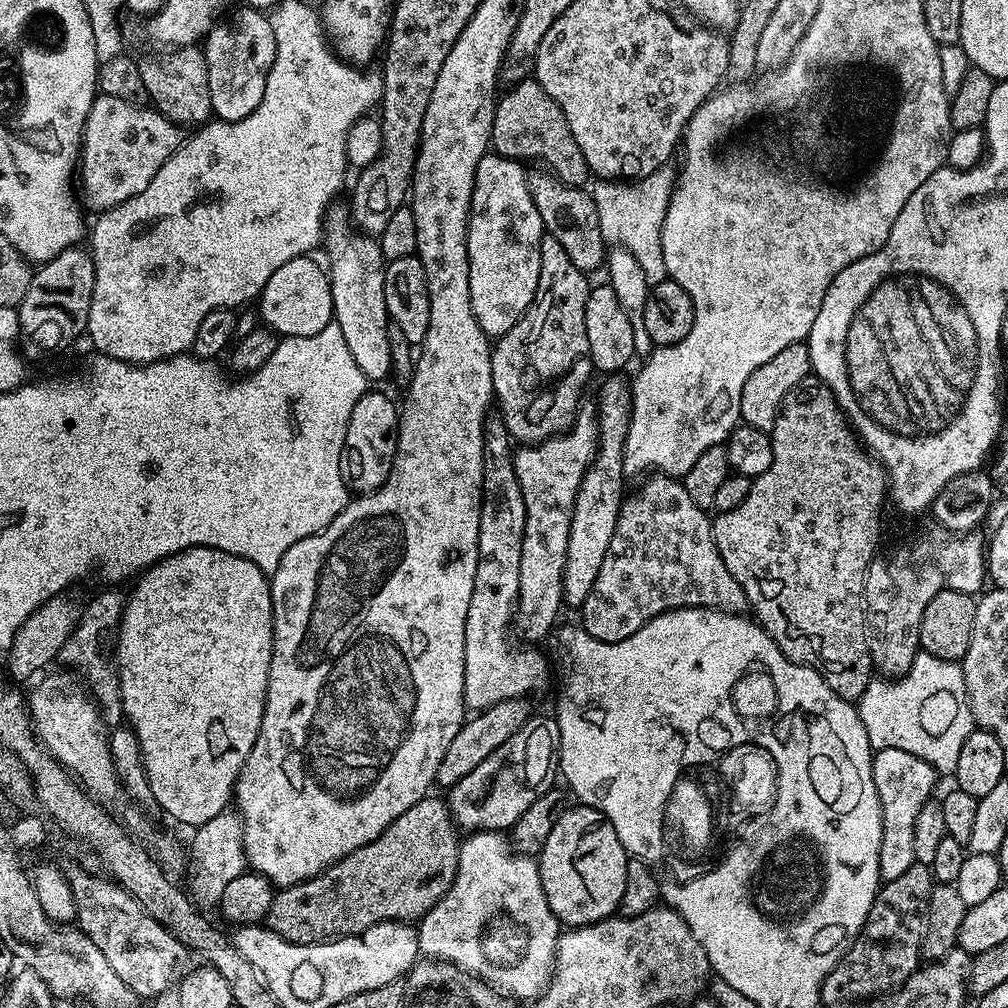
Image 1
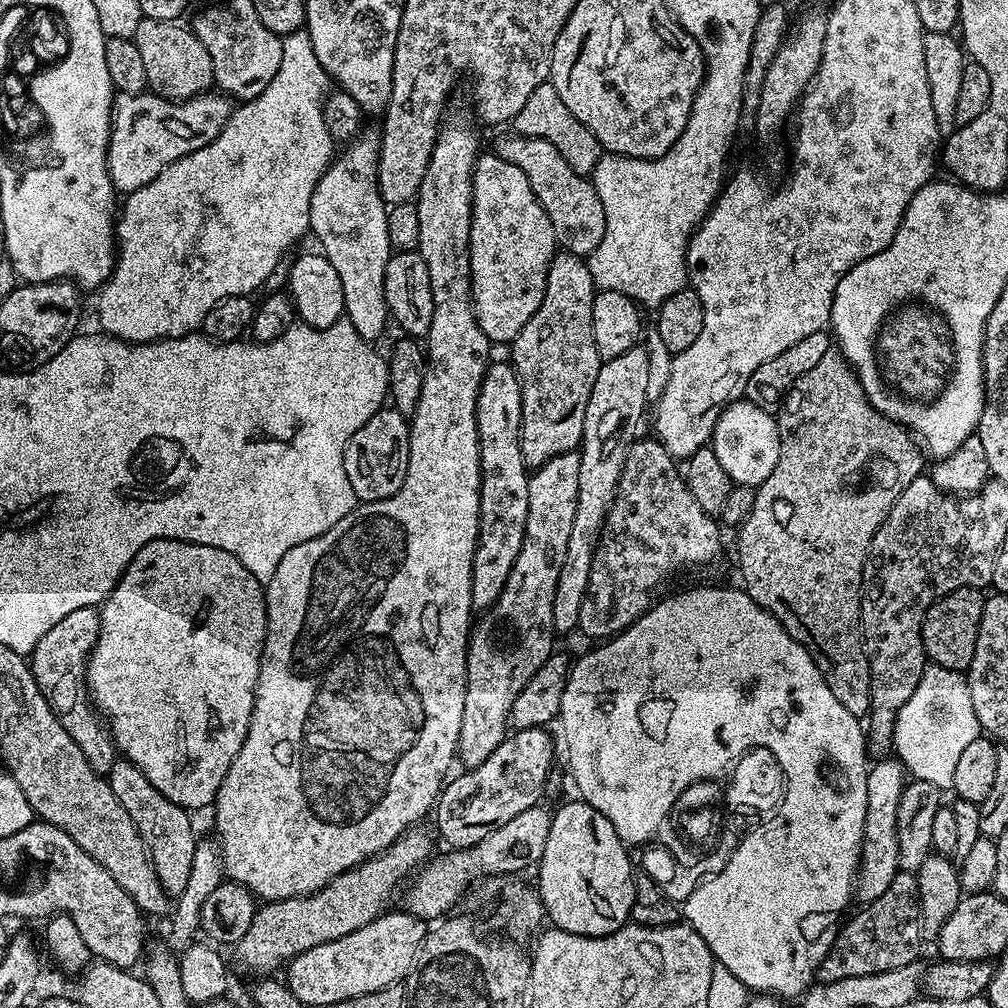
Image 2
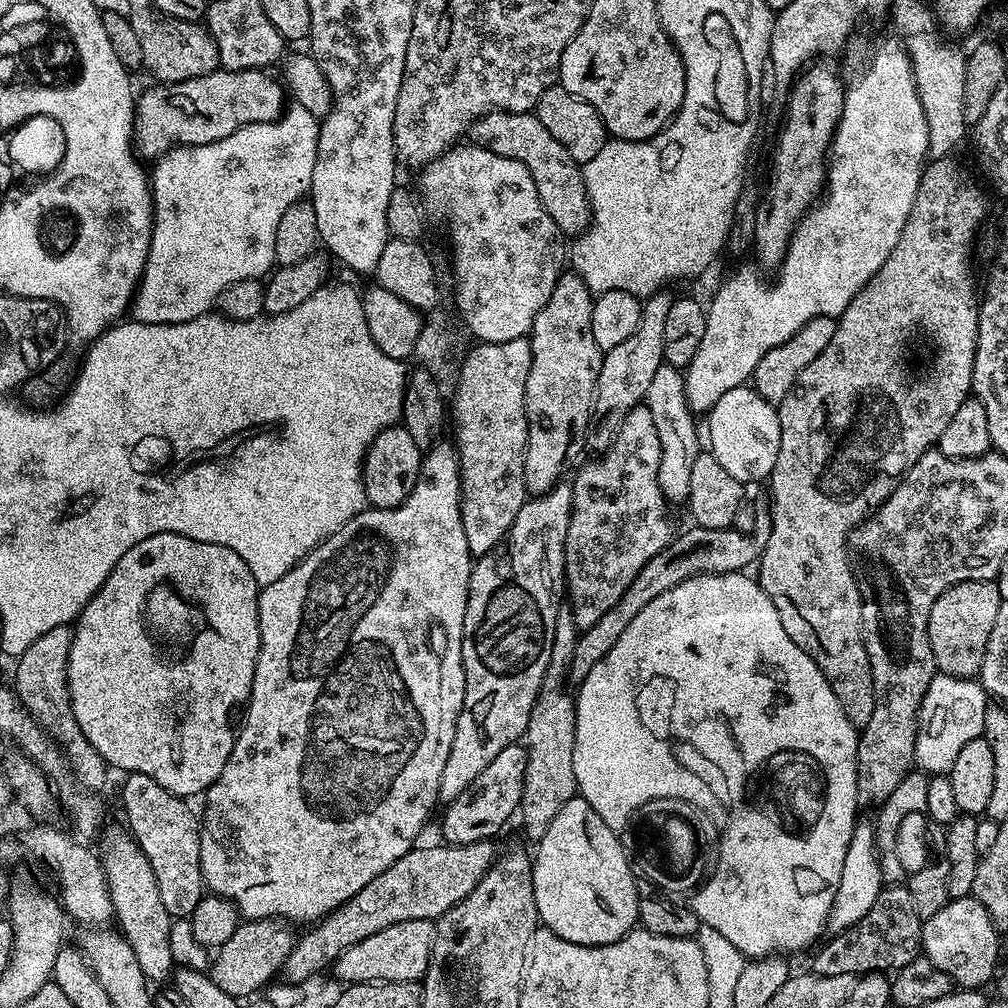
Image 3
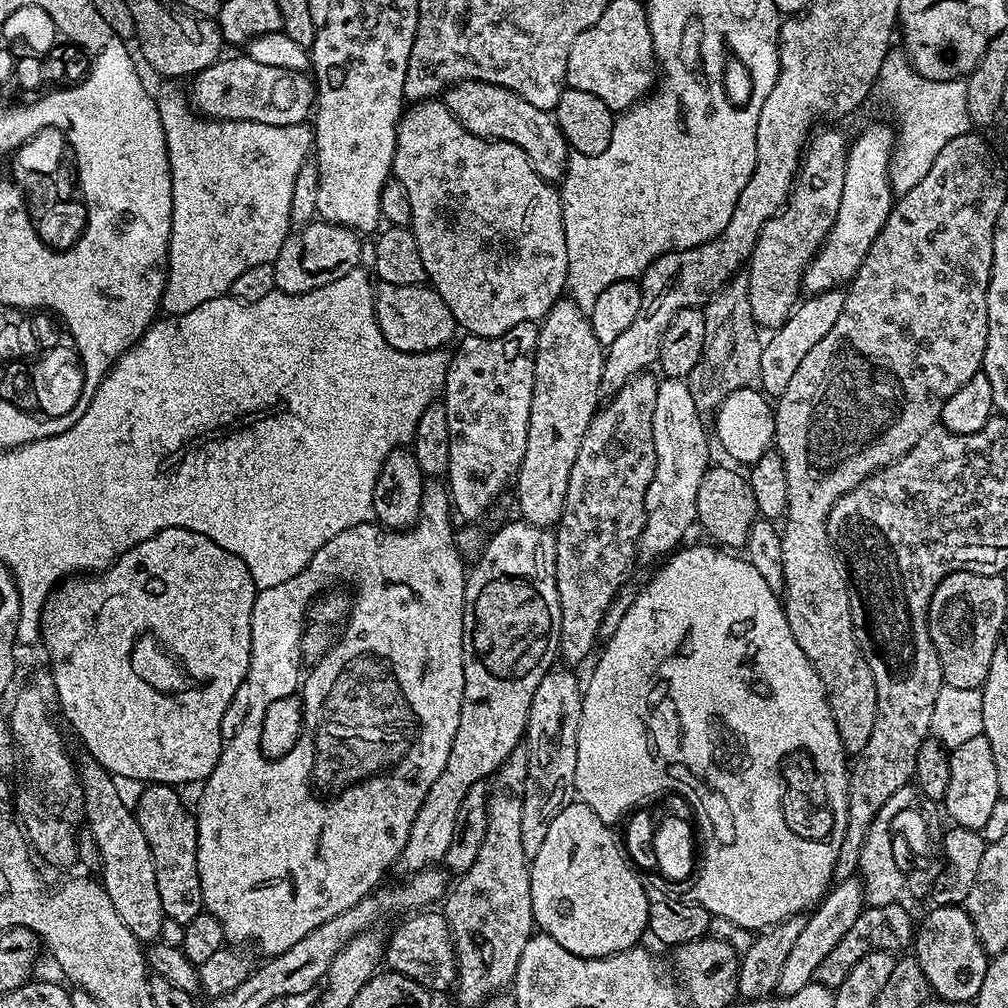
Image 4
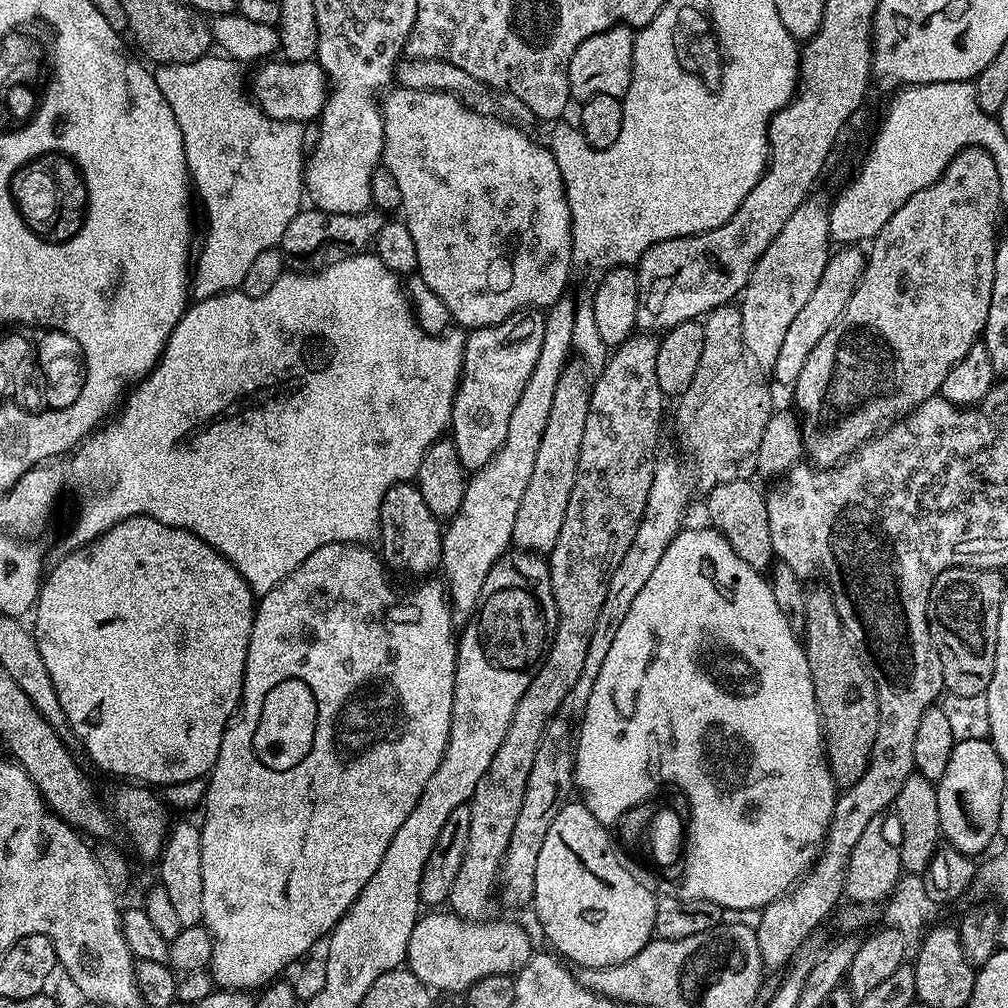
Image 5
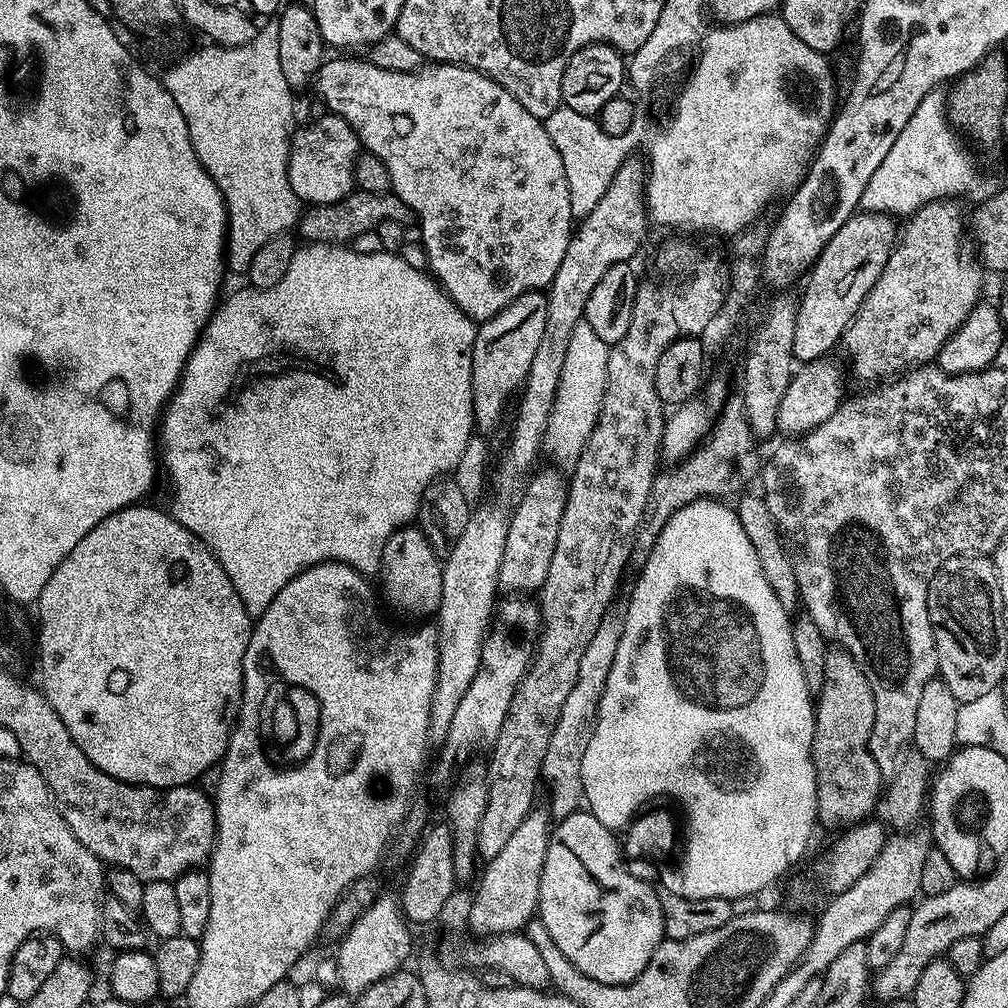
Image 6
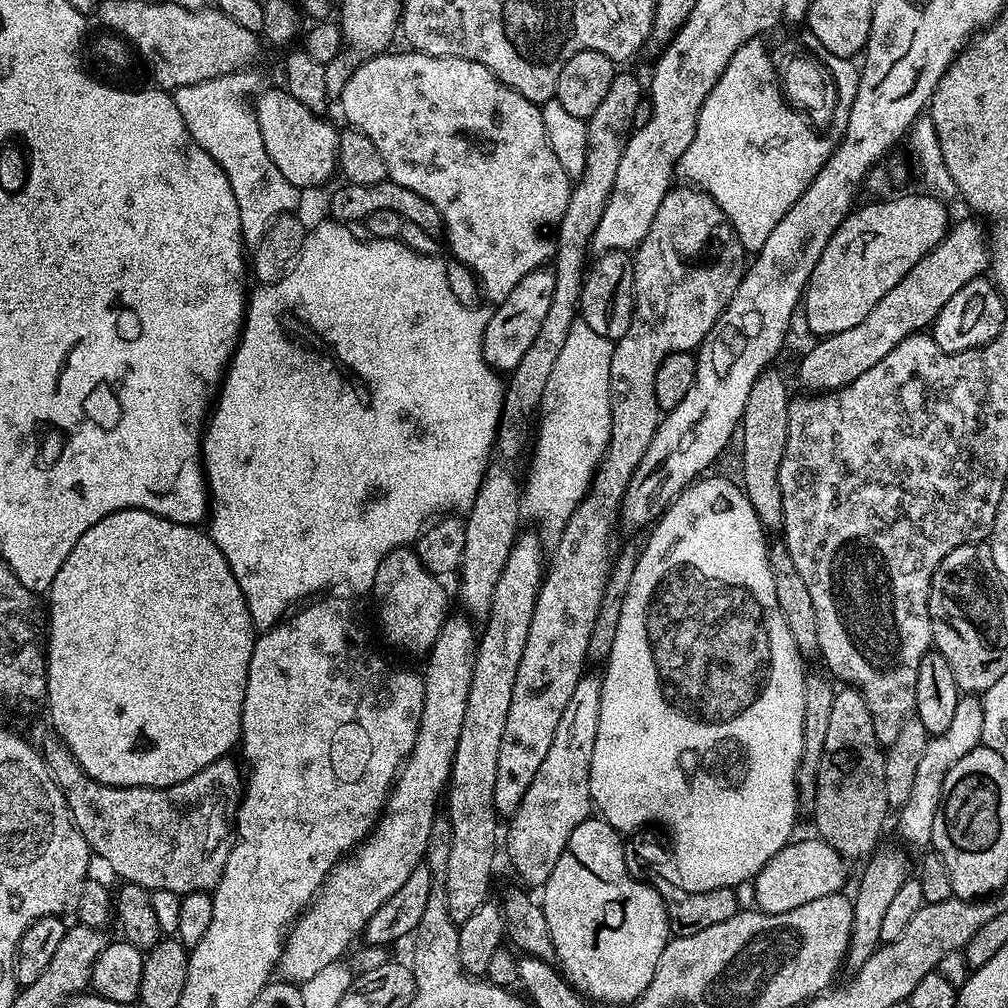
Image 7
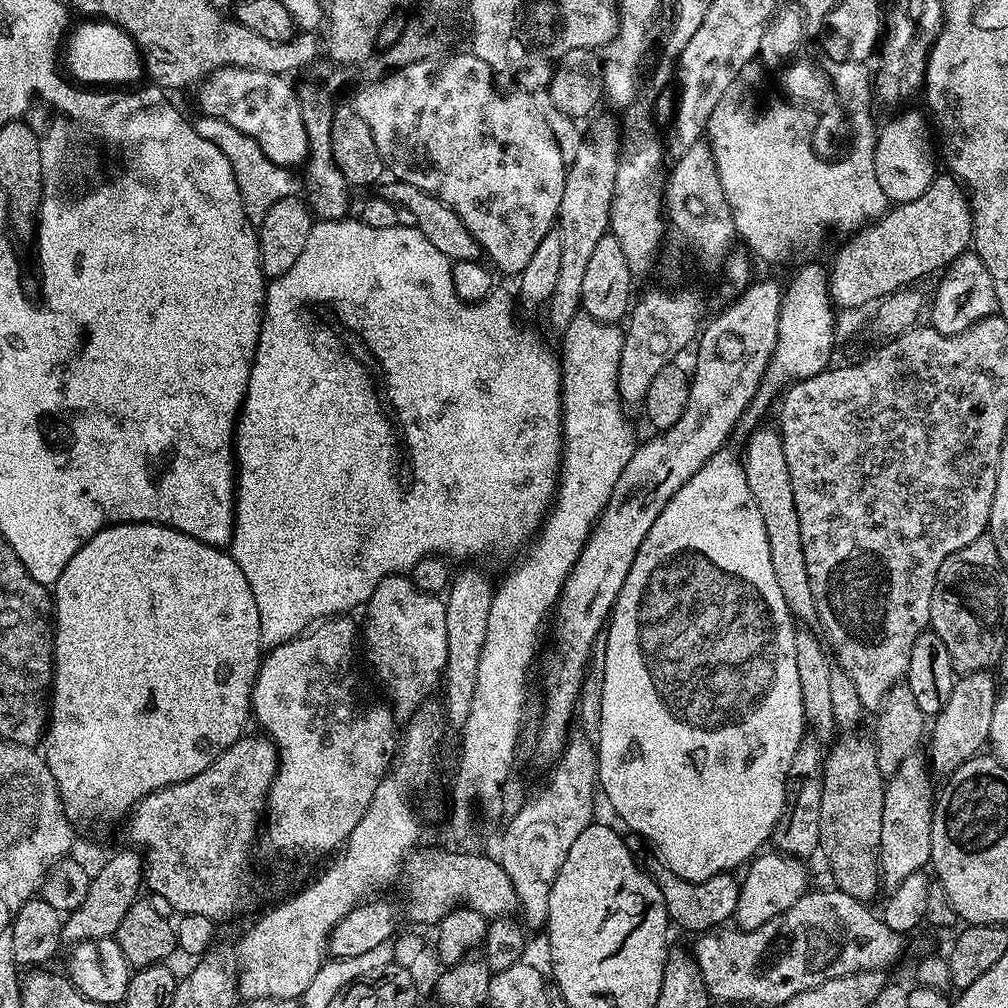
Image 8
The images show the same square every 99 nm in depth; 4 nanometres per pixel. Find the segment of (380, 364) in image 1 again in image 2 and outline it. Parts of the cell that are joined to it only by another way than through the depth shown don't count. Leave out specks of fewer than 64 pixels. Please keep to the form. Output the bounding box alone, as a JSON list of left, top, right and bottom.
[310,131,394,342]

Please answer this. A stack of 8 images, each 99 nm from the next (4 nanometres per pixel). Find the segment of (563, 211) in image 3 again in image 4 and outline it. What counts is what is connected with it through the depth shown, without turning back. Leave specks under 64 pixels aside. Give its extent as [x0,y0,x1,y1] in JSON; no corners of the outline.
[442,80,570,181]

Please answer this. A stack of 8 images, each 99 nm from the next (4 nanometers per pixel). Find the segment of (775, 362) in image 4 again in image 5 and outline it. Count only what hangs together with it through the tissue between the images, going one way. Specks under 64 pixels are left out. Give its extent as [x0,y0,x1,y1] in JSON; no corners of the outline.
[771,246,866,385]

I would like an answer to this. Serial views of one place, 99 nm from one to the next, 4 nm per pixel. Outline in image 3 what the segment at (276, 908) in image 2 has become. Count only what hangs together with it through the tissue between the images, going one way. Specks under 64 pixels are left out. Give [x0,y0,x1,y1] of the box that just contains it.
[210,920,297,998]

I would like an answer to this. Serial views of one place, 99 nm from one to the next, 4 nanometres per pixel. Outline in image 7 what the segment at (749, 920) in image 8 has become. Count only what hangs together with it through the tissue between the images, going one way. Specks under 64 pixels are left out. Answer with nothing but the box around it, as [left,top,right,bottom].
[754,838,848,915]

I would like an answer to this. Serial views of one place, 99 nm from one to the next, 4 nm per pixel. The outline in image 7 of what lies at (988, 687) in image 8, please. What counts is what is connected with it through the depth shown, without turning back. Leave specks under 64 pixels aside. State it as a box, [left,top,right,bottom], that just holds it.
[899,694,984,848]

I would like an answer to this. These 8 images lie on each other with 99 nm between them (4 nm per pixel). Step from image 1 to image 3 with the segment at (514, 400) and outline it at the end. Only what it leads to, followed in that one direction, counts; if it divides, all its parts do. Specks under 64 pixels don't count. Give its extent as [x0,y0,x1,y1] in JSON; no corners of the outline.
[524,270,602,494]

